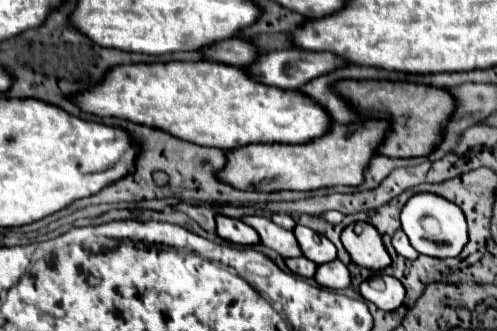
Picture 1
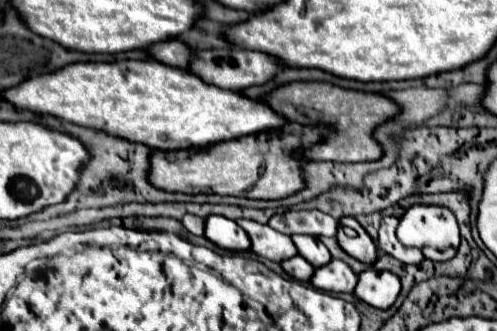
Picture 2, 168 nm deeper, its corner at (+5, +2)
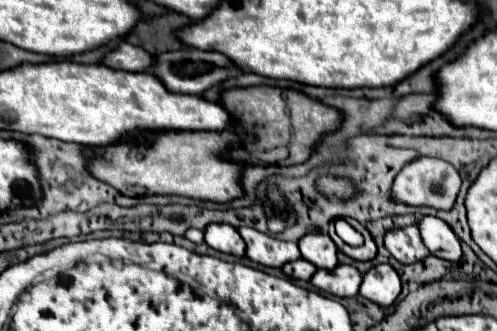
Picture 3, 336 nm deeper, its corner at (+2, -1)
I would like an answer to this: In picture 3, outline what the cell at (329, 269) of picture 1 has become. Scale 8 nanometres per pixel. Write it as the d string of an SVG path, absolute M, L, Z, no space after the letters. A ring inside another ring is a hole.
M338 264L334 270L318 270L310 282L328 294L348 298L358 294L362 274L350 264Z

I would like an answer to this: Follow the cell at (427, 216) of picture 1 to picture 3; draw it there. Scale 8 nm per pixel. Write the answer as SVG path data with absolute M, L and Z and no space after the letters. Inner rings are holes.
M424 216L418 222L418 228L422 242L426 244L430 254L448 262L458 262L462 258L460 240L444 220L440 220L438 216Z

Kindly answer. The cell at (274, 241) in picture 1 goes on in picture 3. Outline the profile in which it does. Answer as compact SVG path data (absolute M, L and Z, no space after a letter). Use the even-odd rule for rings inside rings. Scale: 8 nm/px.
M248 226L238 228L238 232L246 242L246 256L262 266L282 268L282 264L300 258L300 250L296 242L284 242L276 236L262 234Z

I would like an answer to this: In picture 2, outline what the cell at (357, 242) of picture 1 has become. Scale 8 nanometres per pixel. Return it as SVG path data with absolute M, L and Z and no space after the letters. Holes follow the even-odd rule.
M343 219L343 221L357 229L357 237L355 237L355 239L347 237L347 235L343 233L343 229L339 227L339 231L337 231L337 241L339 241L341 249L343 249L347 255L355 257L357 261L371 265L371 263L377 259L377 247L375 247L373 239L367 235L367 231L365 231L355 219Z

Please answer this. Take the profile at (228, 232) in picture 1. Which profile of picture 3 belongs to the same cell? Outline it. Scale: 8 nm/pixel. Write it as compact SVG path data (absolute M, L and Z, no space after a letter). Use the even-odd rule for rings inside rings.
M208 224L204 230L204 240L210 248L234 254L234 256L244 256L246 254L246 244L242 236L238 236L238 230L230 224Z

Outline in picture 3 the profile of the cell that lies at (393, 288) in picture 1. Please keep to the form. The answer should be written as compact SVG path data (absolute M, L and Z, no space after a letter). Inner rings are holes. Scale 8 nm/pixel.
M378 264L372 270L368 270L360 286L360 296L382 308L392 306L400 292L402 292L400 276L388 264Z

